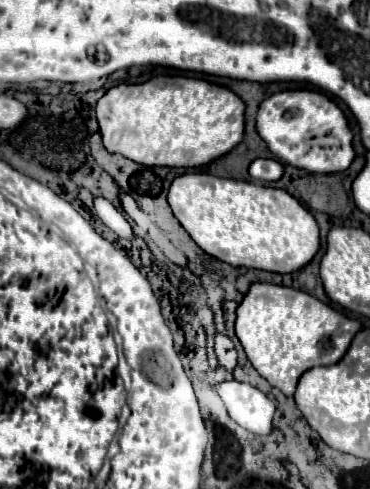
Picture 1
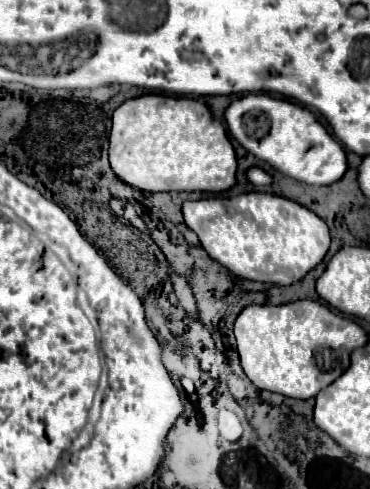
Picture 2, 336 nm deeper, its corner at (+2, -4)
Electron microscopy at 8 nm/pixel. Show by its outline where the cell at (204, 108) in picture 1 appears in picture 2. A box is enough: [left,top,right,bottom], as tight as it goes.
[109,94,235,192]

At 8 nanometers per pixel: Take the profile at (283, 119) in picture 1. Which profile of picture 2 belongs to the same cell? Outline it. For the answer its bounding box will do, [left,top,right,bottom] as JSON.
[225,94,347,186]

